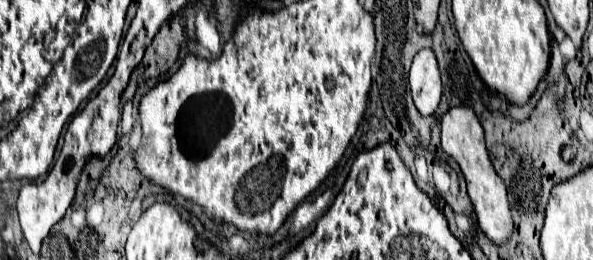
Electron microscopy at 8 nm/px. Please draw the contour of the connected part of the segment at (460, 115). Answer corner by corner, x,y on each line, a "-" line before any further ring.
454,106
440,116
440,148
458,162
458,166
466,178
468,196
474,204
480,230
492,242
506,244
514,232
514,222
512,222
510,206
508,206
508,194
506,194
506,188
504,188
500,176
492,168
492,162
490,162
488,150
486,150
486,142
484,142
484,130
482,130
476,114
472,112
472,108

